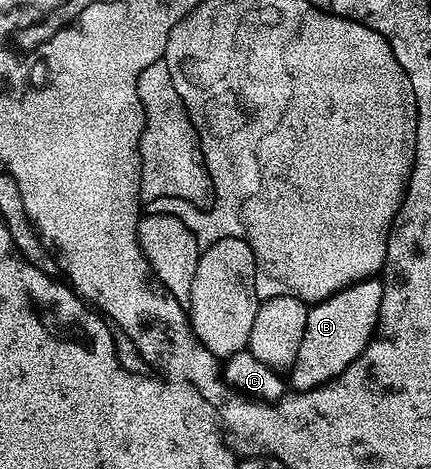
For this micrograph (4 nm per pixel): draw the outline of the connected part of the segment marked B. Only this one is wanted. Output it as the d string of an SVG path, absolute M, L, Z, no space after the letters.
M370 273L370 277L356 284L350 284L332 296L304 303L304 325L302 325L300 341L292 361L288 363L288 389L292 399L301 399L304 395L312 395L312 391L324 391L324 387L330 387L330 375L336 375L340 371L332 365L338 359L342 359L342 345L344 341L350 341L352 323L358 327L358 345L360 345L358 351L368 347L370 341L368 323L370 319L372 323L378 321L380 299L383 297L382 281L384 281L382 273Z

